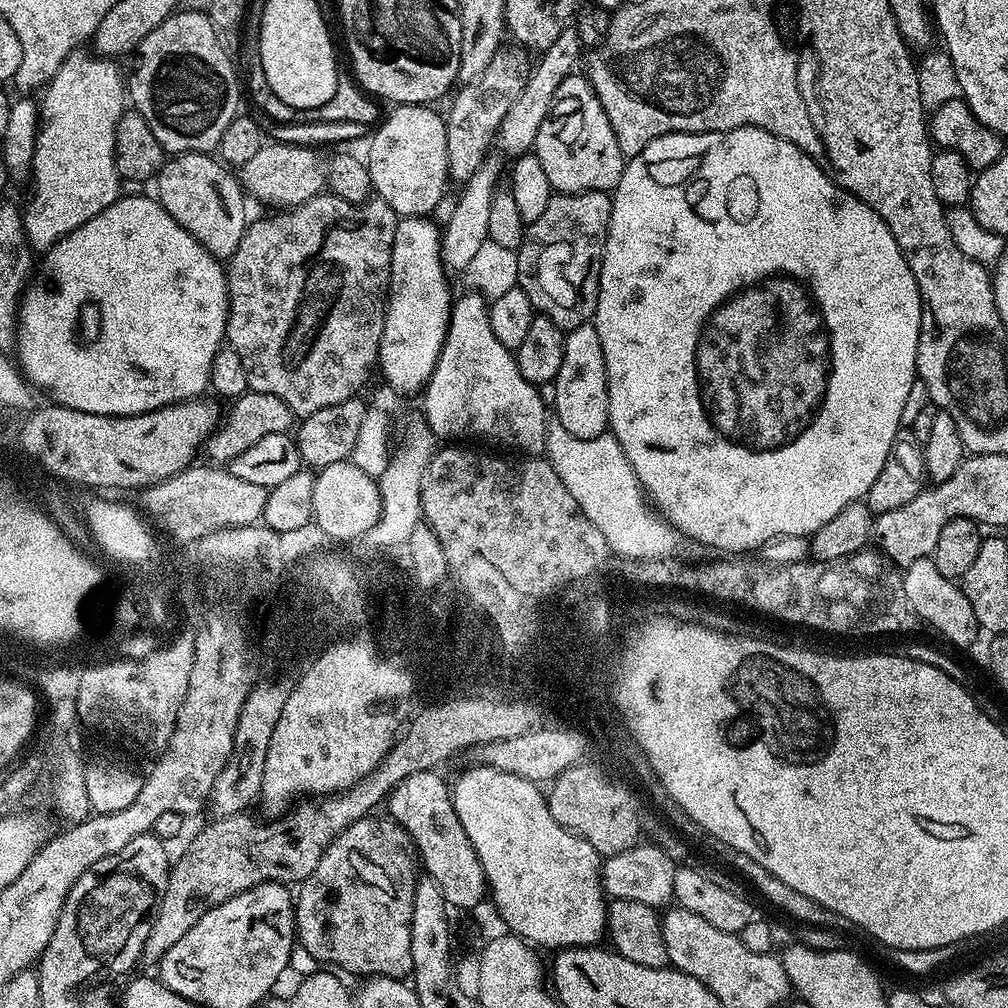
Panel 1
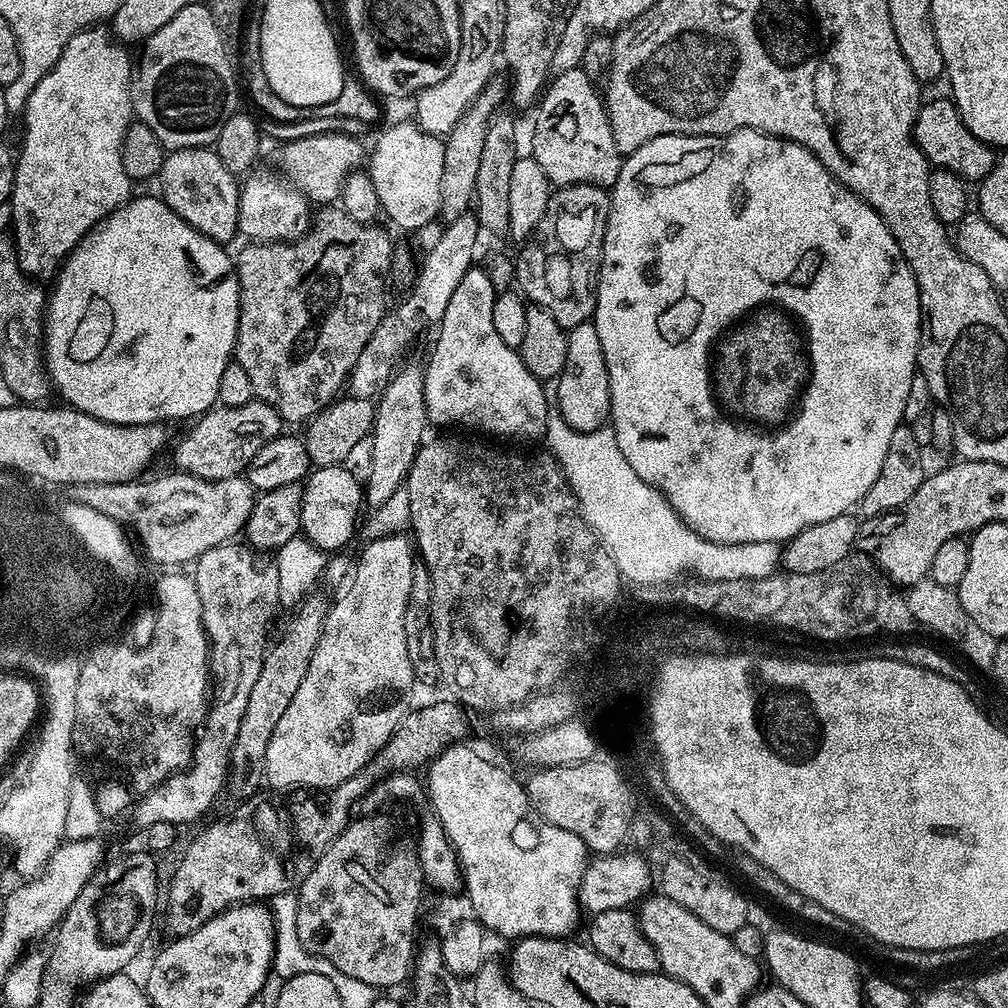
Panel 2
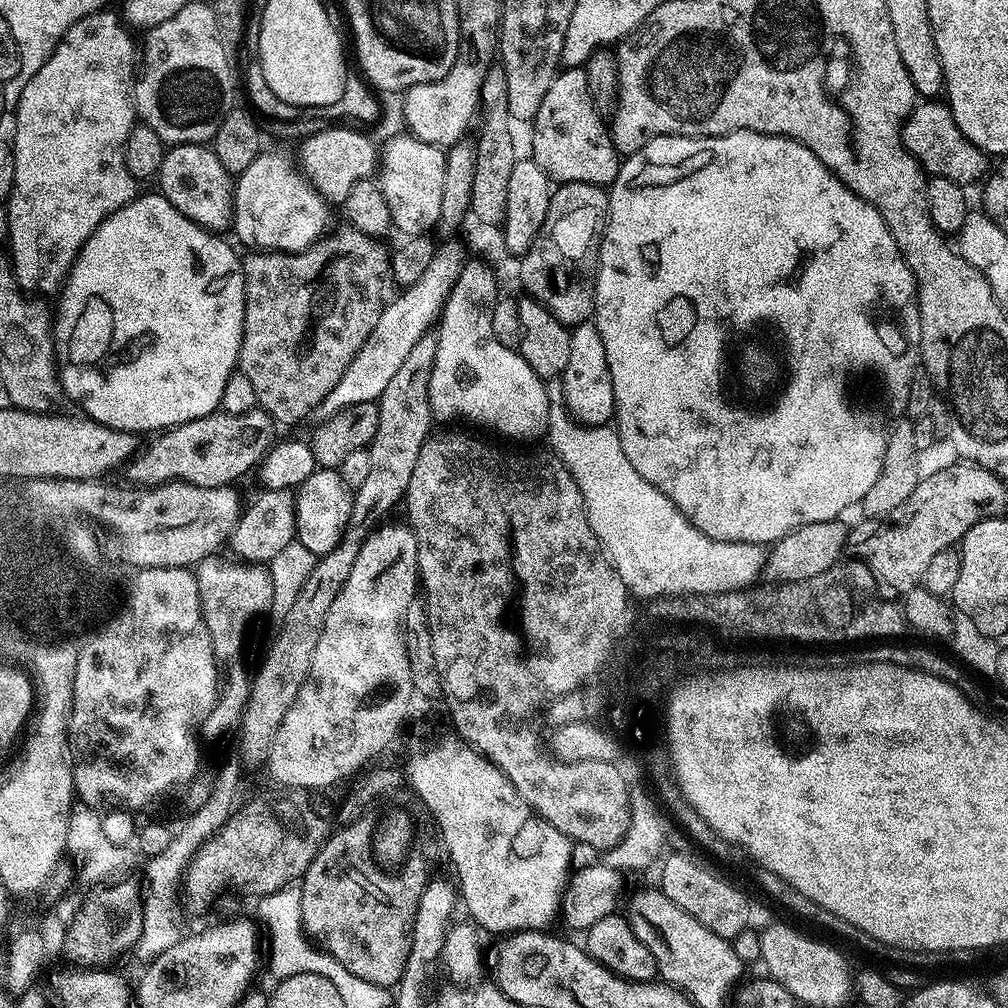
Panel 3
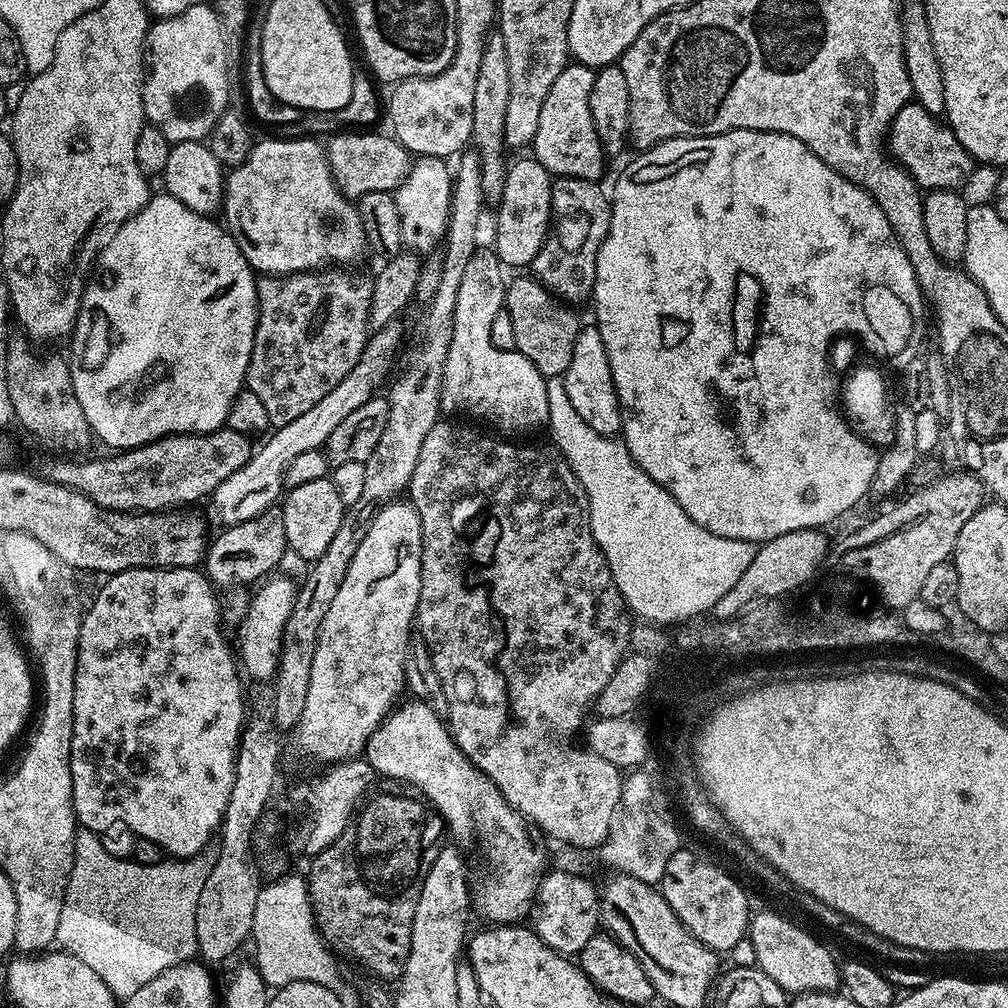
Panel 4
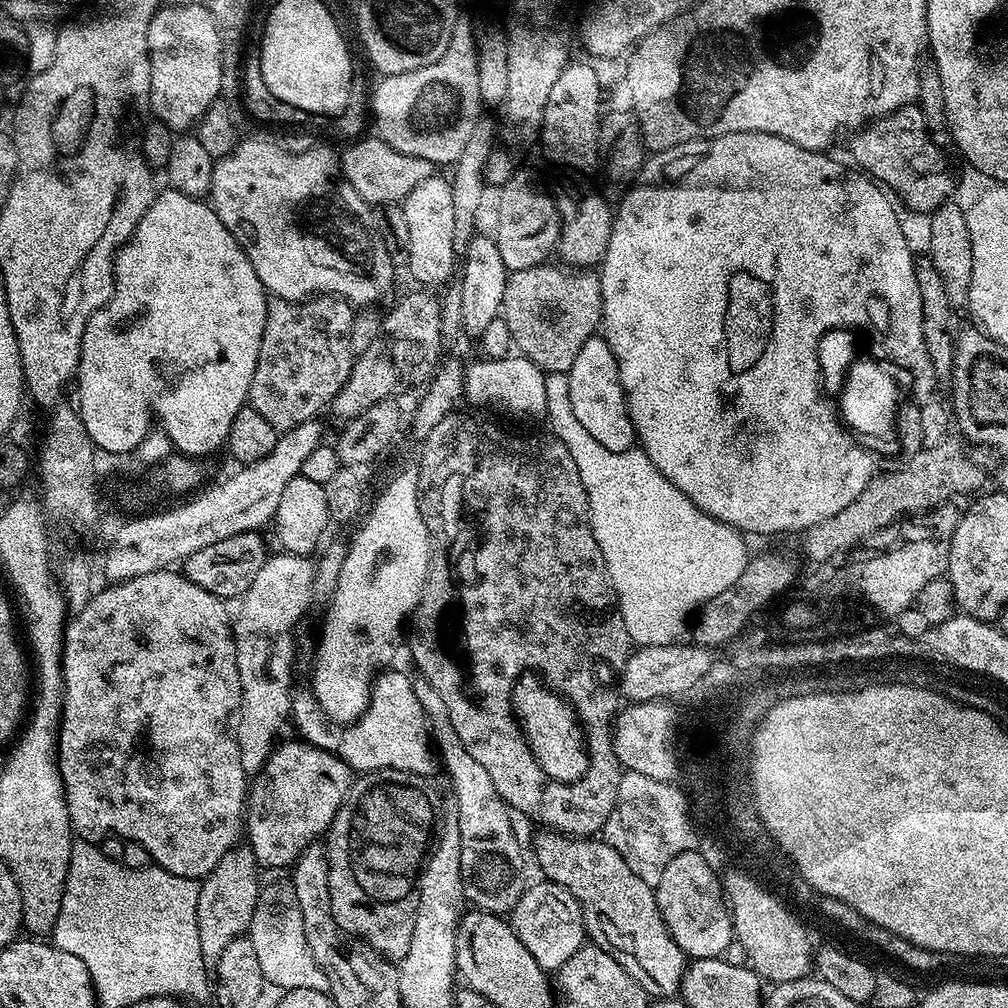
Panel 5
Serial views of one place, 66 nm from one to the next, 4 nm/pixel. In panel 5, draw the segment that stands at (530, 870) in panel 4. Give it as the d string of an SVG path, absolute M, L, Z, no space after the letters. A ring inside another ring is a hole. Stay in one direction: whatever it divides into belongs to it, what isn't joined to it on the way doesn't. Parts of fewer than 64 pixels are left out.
M383 671L376 678L368 709L352 723L340 727L329 722L310 690L293 695L291 723L296 723L305 741L340 756L357 773L384 772L389 768L392 772L413 772L416 776L434 775L436 768L438 772L438 756L430 739L422 702L418 702L414 694L413 677L392 671Z

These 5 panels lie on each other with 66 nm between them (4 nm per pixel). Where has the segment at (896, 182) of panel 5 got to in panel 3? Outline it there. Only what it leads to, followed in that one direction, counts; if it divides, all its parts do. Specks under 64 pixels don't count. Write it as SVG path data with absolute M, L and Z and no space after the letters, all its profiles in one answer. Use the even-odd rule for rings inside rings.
M917 103L904 122L902 135L904 149L920 163L920 167L929 177L948 178L955 184L969 186L968 184L974 183L975 180L983 181L989 171L989 157L978 146L974 146L974 142L967 140L962 130L958 130L958 122L954 122L947 103Z

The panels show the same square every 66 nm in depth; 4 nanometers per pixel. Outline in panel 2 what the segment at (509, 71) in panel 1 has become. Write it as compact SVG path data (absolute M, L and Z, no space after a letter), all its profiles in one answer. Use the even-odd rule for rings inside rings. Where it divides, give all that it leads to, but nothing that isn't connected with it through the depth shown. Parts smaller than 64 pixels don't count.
M493 82L481 92L478 99L458 118L458 126L449 132L444 140L444 165L442 166L442 190L440 191L439 219L445 225L454 223L465 216L473 207L478 182L478 166L482 159L482 145L486 142L486 130L493 116L497 115L500 99L505 99L506 92Z

